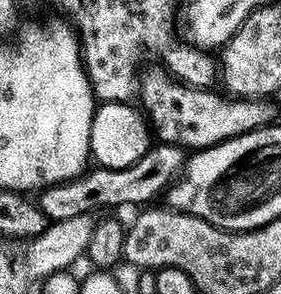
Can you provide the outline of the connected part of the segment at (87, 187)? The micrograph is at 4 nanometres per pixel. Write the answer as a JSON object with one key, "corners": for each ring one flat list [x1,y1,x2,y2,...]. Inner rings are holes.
{"corners":[[171,143,151,145,143,156,128,168,112,169,96,166,66,183,53,183,38,192,41,213,49,221,65,221,69,217,98,212,98,207,123,207,126,203,147,205,164,194,178,180,185,166,184,148],[148,202,148,203,147,203]]}

